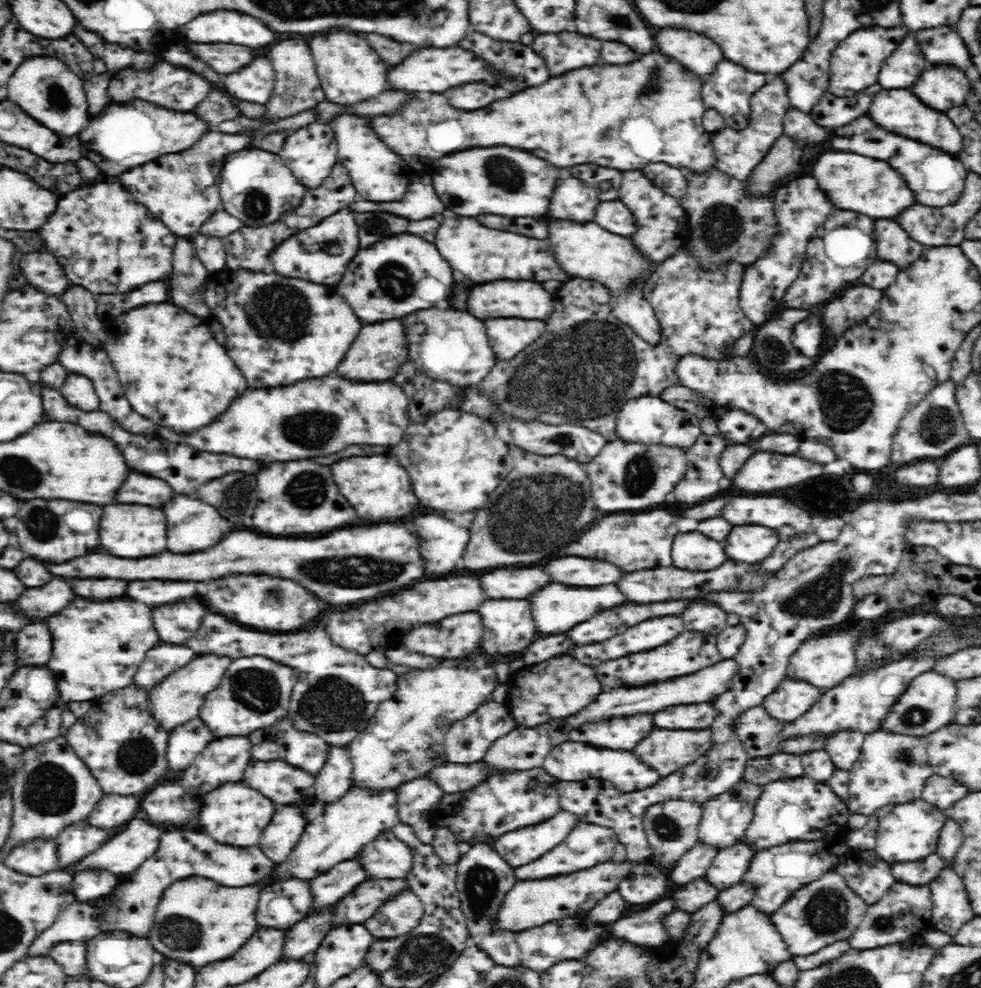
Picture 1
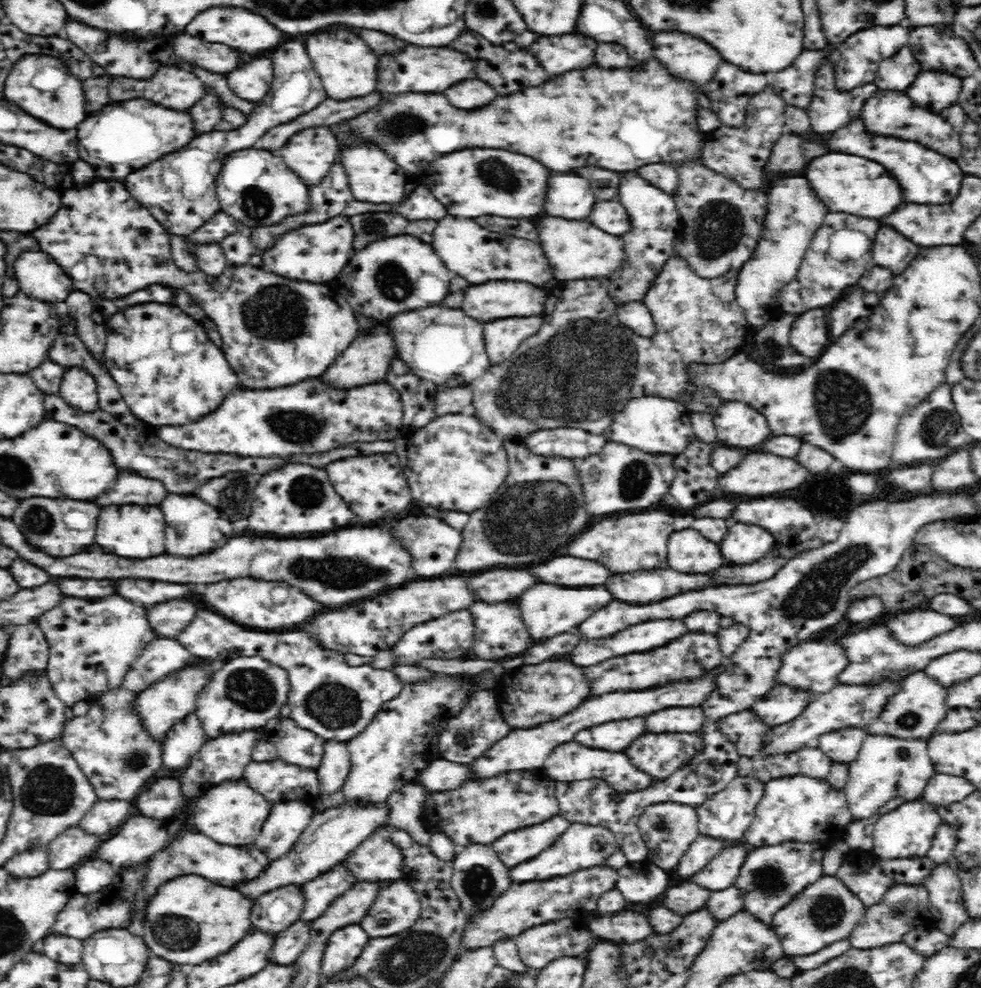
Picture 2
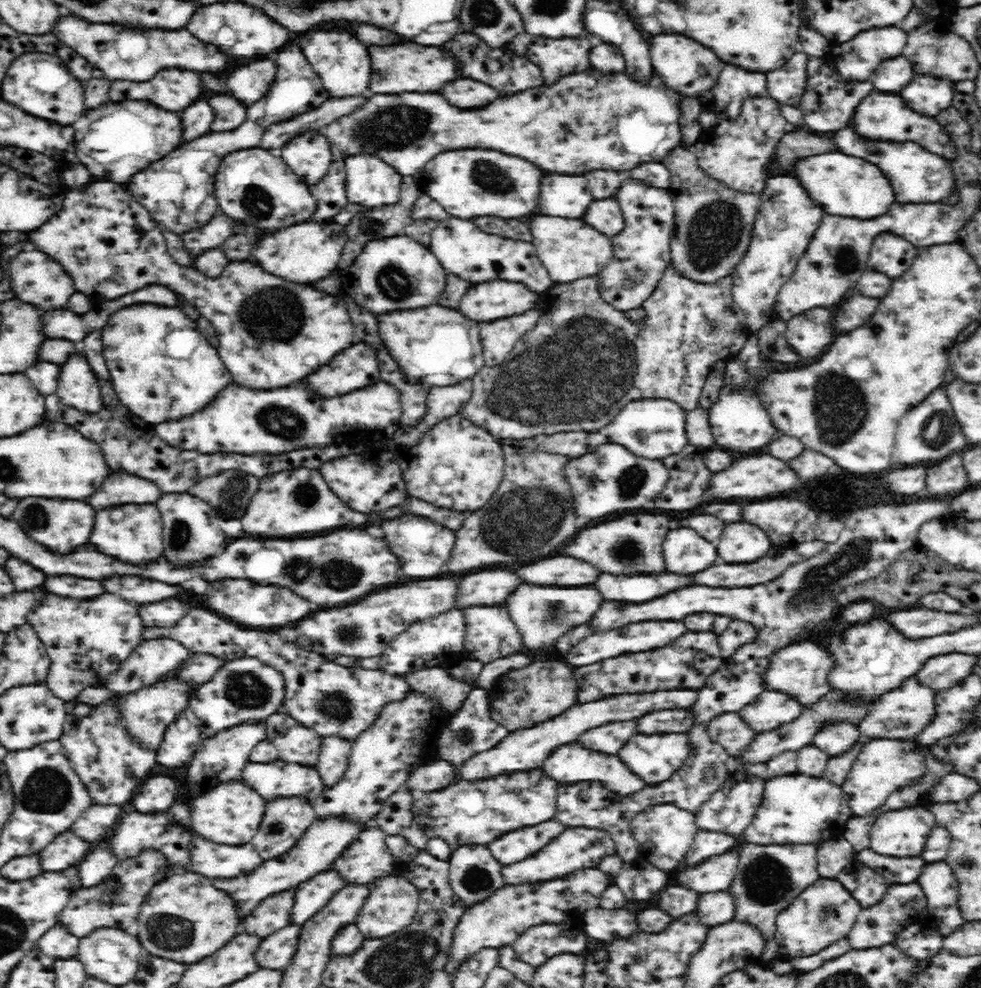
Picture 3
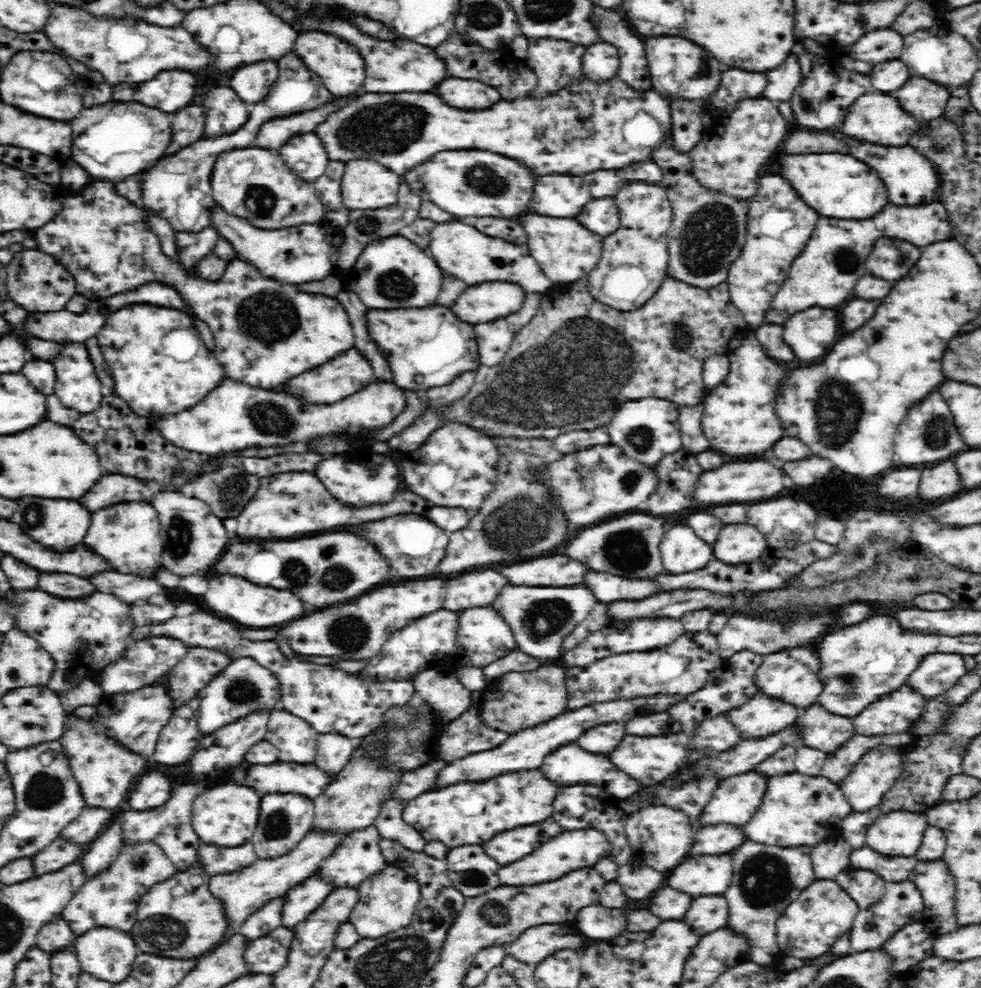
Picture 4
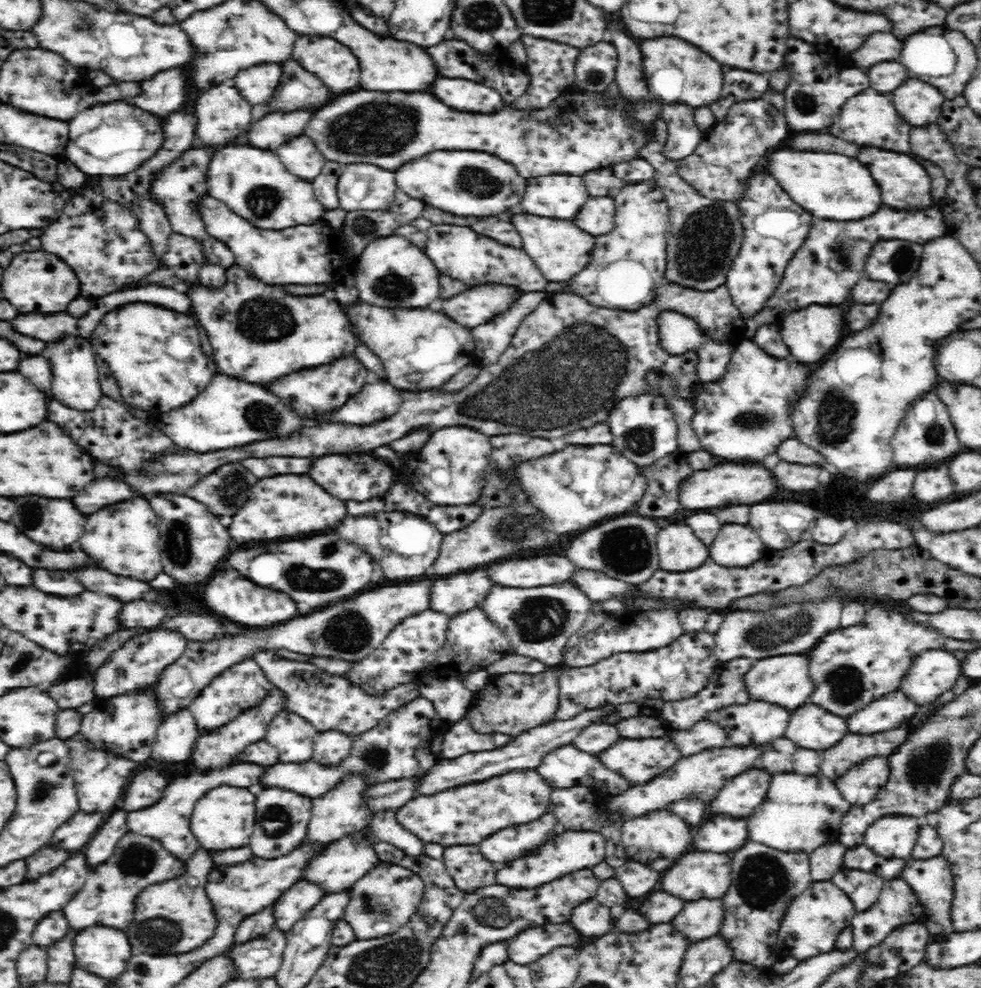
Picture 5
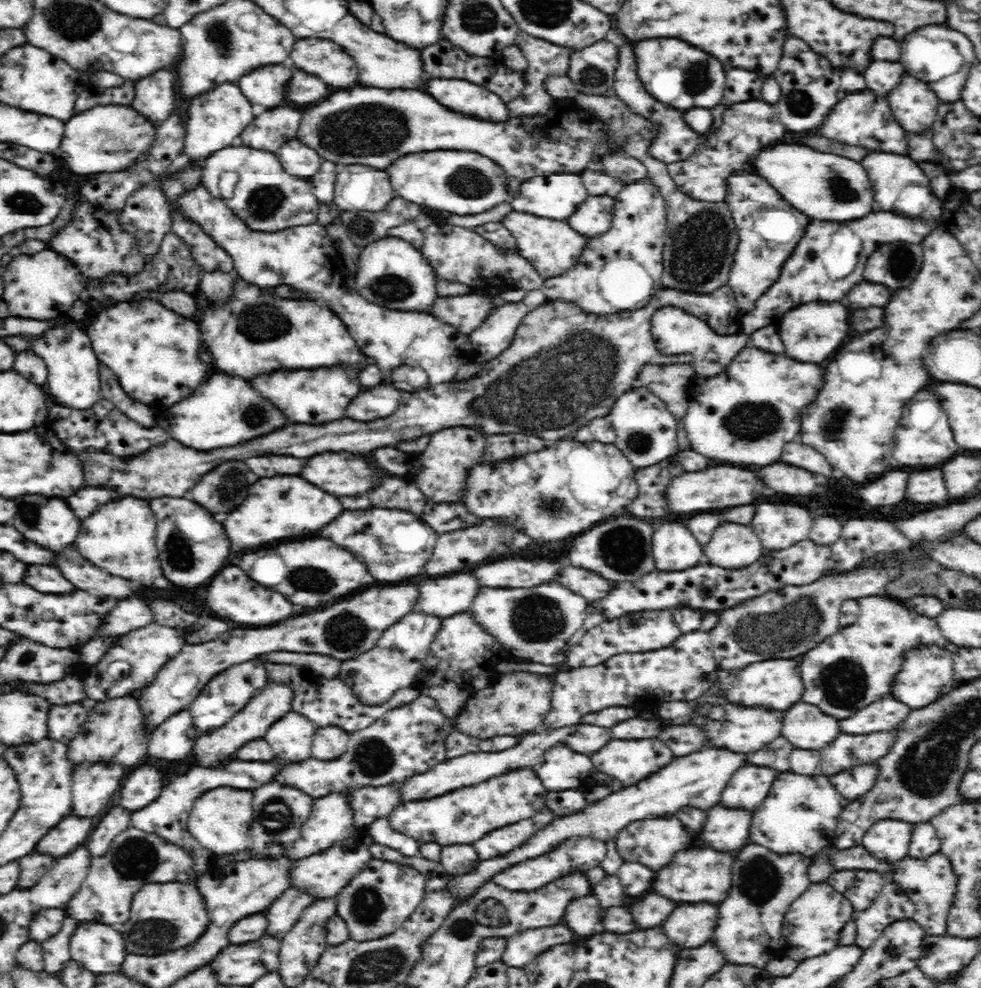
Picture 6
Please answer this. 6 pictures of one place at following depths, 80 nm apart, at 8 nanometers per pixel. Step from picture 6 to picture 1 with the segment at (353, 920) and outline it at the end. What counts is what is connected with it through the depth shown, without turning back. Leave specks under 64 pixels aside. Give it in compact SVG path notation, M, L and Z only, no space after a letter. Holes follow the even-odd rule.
M410 889L380 907L373 918L364 923L378 940L404 937L420 925L425 914L422 901Z

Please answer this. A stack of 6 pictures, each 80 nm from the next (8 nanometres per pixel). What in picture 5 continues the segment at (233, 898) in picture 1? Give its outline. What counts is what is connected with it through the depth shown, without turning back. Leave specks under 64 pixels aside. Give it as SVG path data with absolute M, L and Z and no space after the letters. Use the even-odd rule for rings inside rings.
M206 852L194 854L194 870L200 878L198 886L188 886L188 872L168 882L155 884L143 890L135 904L135 918L132 925L123 931L132 943L132 954L146 953L168 956L191 953L212 939L218 930L218 918L214 906L204 890L208 882L208 872L212 868L210 856Z

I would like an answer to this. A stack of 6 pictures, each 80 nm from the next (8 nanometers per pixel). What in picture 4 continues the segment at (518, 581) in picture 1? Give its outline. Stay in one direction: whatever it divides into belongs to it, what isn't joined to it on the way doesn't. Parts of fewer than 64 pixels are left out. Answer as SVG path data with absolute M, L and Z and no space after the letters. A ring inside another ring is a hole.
M482 570L474 574L460 576L452 582L446 582L444 608L451 611L463 611L469 608L491 606L496 596L510 585L510 580L502 572Z

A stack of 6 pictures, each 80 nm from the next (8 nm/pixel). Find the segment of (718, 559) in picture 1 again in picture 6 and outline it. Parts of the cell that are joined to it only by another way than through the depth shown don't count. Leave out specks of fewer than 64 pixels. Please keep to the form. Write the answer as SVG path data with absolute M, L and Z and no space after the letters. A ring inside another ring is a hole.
M670 522L656 528L654 534L654 558L660 570L686 570L696 566L704 556L704 548L694 534L678 524Z

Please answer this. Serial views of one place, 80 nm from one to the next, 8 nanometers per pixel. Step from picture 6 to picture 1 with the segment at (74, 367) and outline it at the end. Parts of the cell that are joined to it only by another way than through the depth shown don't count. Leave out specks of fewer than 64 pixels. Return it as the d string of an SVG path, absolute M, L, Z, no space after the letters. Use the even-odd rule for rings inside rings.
M70 374L68 380L62 384L62 394L77 409L86 412L100 411L100 399L92 381L85 376Z

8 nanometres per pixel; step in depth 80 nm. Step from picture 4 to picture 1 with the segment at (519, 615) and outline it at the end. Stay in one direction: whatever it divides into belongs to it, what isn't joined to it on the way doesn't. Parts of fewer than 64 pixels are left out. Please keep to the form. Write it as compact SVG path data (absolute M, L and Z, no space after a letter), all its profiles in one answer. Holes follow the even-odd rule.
M552 584L546 586L544 590L538 590L536 594L532 594L528 601L532 603L532 613L534 613L534 621L541 636L554 635L554 632L566 632L570 630L574 624L586 622L590 618L594 618L596 614L604 610L612 610L612 608L620 608L628 602L632 602L616 584L608 584L608 586L566 586L566 584Z

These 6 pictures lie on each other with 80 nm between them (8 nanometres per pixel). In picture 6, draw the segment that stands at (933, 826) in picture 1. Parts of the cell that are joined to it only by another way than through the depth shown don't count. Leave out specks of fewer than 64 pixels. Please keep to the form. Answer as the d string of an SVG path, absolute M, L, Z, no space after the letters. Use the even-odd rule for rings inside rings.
M878 820L864 836L864 846L883 861L897 862L909 857L914 823L905 820Z

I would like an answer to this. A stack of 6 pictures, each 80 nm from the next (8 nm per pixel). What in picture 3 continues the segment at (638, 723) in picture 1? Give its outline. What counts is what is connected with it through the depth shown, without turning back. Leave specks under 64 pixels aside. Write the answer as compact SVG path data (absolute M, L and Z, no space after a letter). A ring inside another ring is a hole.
M634 720L628 722L610 722L606 726L598 726L594 730L586 730L580 734L578 742L592 750L600 750L606 754L618 754L620 748L638 734L638 724Z

